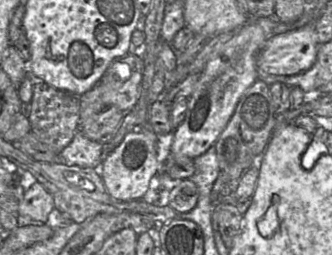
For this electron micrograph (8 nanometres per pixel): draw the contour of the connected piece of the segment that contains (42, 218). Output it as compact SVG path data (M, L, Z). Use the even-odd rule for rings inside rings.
M38 181L25 190L18 209L18 225L44 224L54 209L54 199Z

